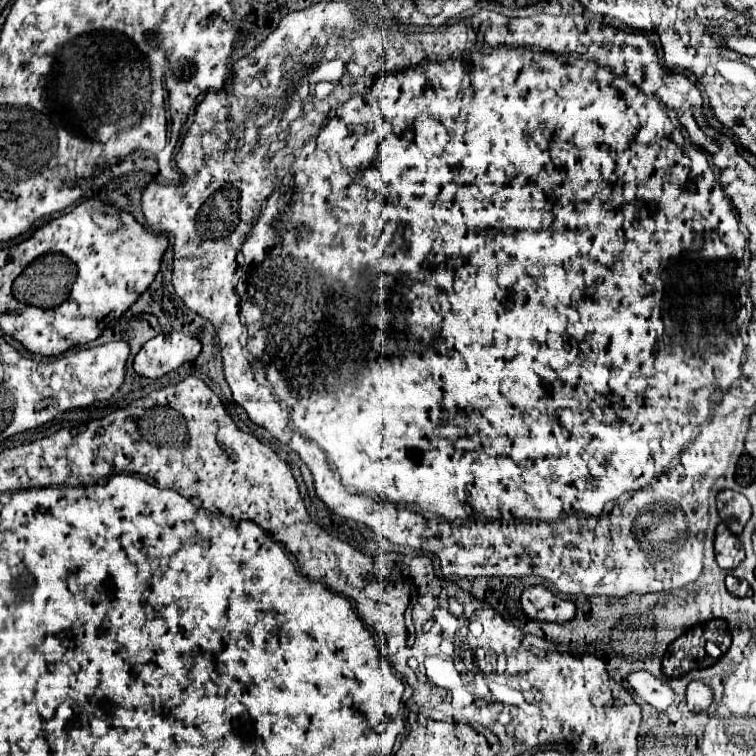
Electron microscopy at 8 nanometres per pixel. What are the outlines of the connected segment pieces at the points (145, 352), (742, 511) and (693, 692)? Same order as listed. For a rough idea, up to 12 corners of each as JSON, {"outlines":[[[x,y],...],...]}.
{"outlines":[[[159,334],[133,360],[139,376],[161,378],[195,360],[201,344]],[[723,490],[717,508],[723,518],[737,516],[739,526],[731,526],[737,536],[749,520],[749,502],[743,494]],[[701,680],[687,686],[687,706],[703,712],[713,700],[711,688]]]}

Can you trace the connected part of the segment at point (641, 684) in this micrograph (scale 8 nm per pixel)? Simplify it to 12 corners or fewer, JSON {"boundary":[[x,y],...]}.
{"boundary":[[631,672],[627,682],[657,710],[673,702],[673,690],[649,672]]}

